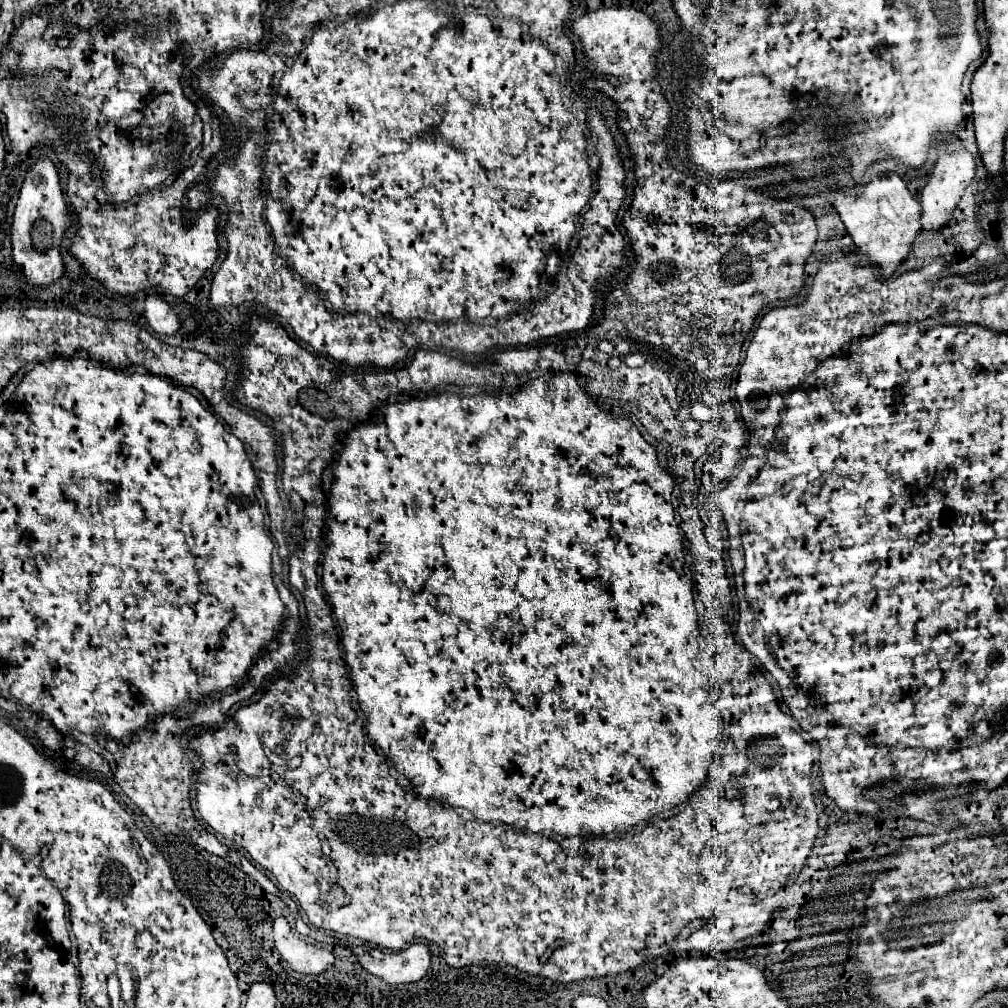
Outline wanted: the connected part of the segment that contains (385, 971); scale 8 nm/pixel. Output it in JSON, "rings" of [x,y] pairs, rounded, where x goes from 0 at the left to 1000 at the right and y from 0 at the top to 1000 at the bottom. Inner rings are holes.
{"rings":[[[409,937],[397,944],[379,944],[377,940],[349,938],[357,958],[365,966],[379,970],[385,976],[407,976],[421,970],[427,960],[427,944],[423,937]]]}

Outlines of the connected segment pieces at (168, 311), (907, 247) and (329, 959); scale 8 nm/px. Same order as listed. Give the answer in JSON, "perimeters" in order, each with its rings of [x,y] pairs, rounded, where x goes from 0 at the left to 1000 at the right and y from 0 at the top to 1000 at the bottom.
{"perimeters":[[[[145,296],[143,313],[149,325],[157,331],[173,331],[179,325],[179,317],[171,310],[171,306],[159,296]]],[[[889,173],[869,175],[863,183],[851,185],[847,190],[845,187],[837,187],[825,190],[823,194],[847,242],[863,256],[867,264],[875,268],[877,276],[883,276],[905,250],[905,240],[913,230],[915,206],[899,187],[899,181]]],[[[284,911],[272,913],[272,935],[278,948],[298,966],[319,966],[331,956],[331,946],[323,940],[315,940],[300,933],[284,915]]]]}

